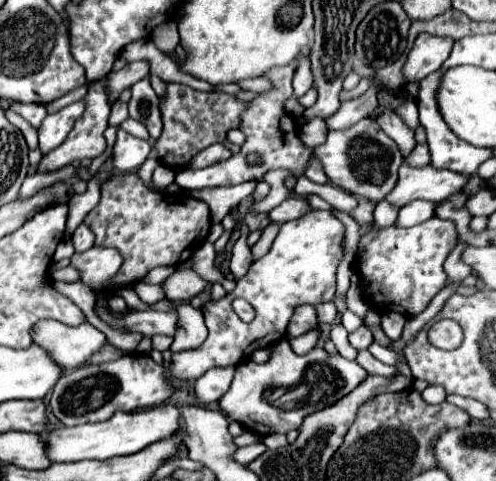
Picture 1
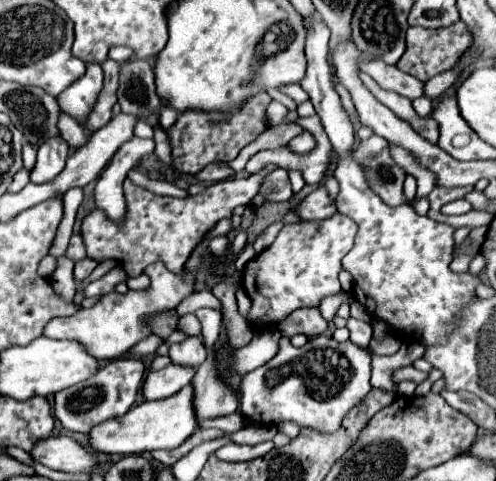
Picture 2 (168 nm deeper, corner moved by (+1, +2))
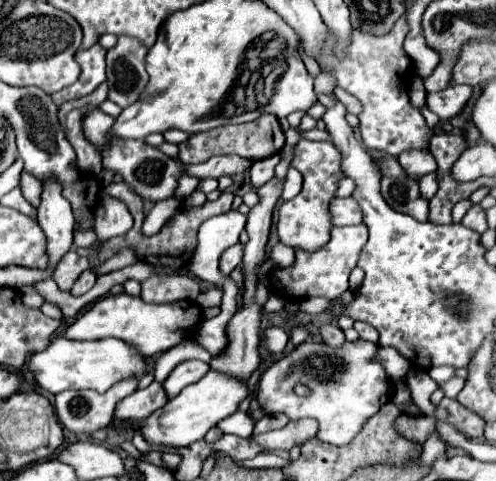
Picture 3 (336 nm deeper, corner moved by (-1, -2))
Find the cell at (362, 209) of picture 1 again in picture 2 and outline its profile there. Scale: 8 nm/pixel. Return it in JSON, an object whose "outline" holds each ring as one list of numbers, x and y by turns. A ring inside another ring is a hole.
{"outline":[[306,21,306,59,308,71,302,89,310,95,310,101,322,121,322,127,338,153,338,165,334,177,340,183,336,207,358,223,356,243,350,253,342,259,346,271,354,277,352,295,366,309,372,323,382,321,388,329,406,341,418,341,424,347,442,345,456,329,460,311,474,301,480,277,472,273,450,271,454,251,454,227,432,221,430,217,418,215,412,205,390,207,368,187,364,167,354,159,356,133,348,113,344,111,340,97,334,89,334,73,328,63,328,41,330,29,318,21]]}

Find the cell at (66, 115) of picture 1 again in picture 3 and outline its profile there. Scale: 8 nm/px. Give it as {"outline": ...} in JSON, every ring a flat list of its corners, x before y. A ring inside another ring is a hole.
{"outline":[[44,179,42,201,38,205,38,223,48,239,48,257,50,269,56,267,60,257,72,247,72,229,74,213,68,199,62,195,62,187,56,179]]}

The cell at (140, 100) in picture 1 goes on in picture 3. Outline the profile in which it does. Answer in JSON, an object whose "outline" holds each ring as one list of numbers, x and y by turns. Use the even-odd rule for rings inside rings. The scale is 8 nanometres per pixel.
{"outline":[[118,37,118,45,106,55,106,75,110,85,108,99,122,109,142,97,148,83,146,53,148,49,136,39]]}

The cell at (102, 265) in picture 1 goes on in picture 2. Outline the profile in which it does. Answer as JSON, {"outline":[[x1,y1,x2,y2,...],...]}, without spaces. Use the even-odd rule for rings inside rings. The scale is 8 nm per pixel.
{"outline":[[86,257,84,261,78,261,78,263,74,265,74,279,76,279,76,281,84,281,84,279,96,269,96,265,98,265,98,263,96,263,94,259,88,259,88,257]]}

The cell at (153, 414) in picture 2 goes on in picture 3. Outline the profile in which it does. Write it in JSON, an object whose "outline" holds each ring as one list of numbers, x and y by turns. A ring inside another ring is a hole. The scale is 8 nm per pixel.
{"outline":[[208,371,198,383,184,387,184,391,176,395,176,399,170,399,162,409,142,419,136,433,140,433,148,443,154,443,154,445,164,445,172,449,188,447,190,443,200,441,212,425,236,413,238,403,246,395,248,395,248,387,244,381,236,381,236,377,230,377,218,371]]}

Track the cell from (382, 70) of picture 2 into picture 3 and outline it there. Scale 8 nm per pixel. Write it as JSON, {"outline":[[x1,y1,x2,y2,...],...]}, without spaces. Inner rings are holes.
{"outline":[[454,85,454,87,446,87,444,91,426,93,426,103,428,109,434,111,440,119,450,119,462,111,470,95,472,95,470,85]]}

